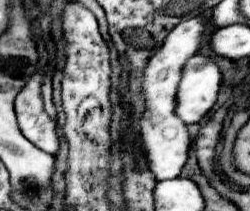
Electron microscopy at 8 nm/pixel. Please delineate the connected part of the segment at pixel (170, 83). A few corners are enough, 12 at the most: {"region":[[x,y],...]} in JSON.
{"region":[[178,23],[142,71],[140,143],[156,181],[176,179],[190,135],[174,113],[182,69],[206,41]]}

